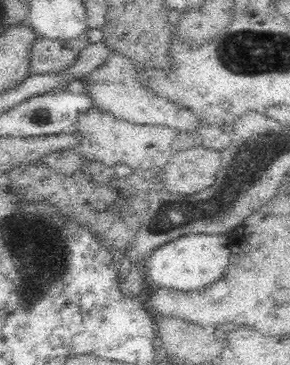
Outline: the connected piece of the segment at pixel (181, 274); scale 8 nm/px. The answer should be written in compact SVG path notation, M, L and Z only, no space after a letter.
M190 234L162 244L144 260L144 274L148 286L179 291L198 290L222 278L229 263L230 249L226 234Z

